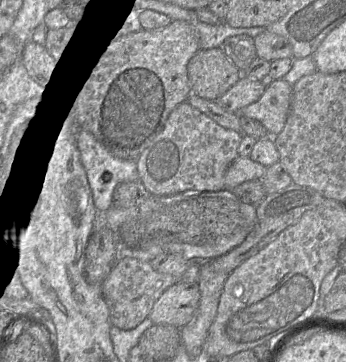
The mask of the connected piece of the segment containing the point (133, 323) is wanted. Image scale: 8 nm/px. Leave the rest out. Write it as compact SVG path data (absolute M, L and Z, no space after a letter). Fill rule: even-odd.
M124 257L117 260L101 284L102 294L109 309L111 324L123 330L136 328L148 318L154 303L167 288L182 280L196 280L199 271L200 267L192 268L189 276L177 278L174 275L155 270L149 262L137 258Z

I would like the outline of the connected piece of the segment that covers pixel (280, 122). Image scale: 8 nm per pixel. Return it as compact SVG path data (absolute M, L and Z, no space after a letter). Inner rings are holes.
M283 79L274 80L262 96L239 111L240 117L252 118L264 125L270 136L277 136L284 128L292 98L292 85Z

